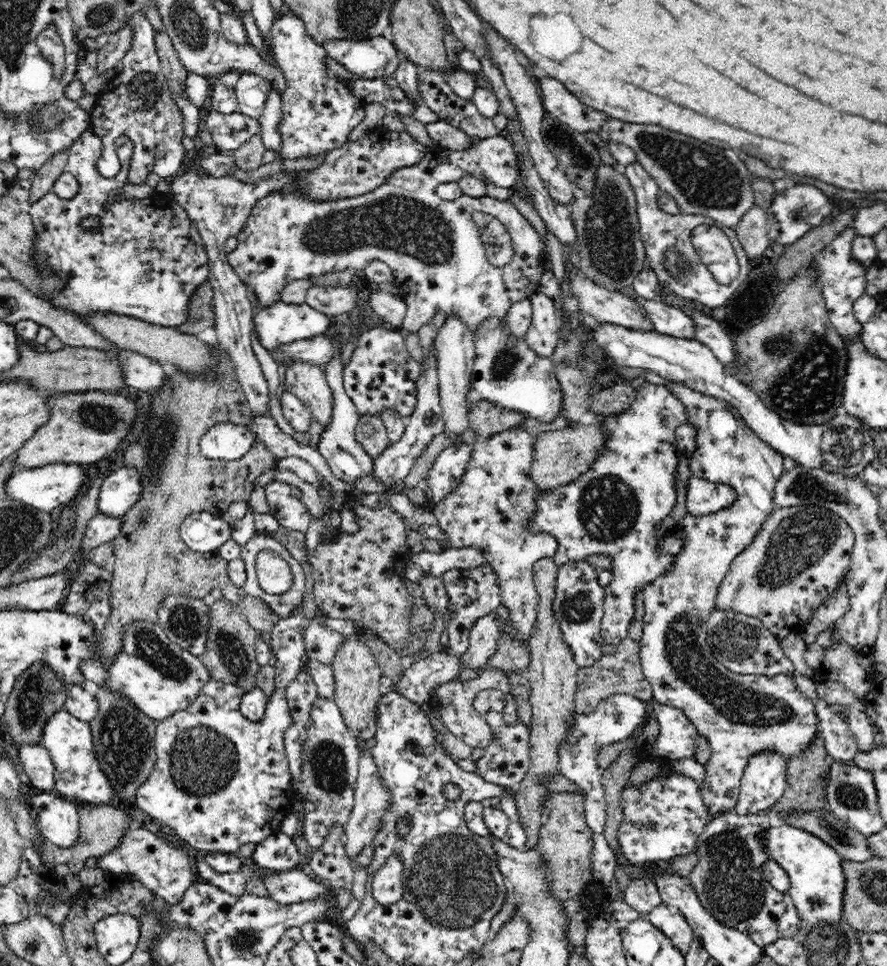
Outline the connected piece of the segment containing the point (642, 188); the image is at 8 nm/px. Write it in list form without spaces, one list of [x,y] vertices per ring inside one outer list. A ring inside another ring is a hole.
[[[637,161],[628,164],[624,170],[624,175],[632,189],[637,200],[637,215],[640,220],[641,239],[645,243],[646,262],[650,264],[657,273],[657,279],[670,292],[680,298],[689,301],[698,301],[700,304],[711,309],[716,309],[728,303],[728,298],[736,292],[736,288],[746,280],[750,272],[750,258],[746,255],[742,243],[738,240],[736,228],[734,225],[721,224],[713,218],[702,216],[701,214],[668,214],[660,209],[657,201],[658,185],[654,179],[646,172],[646,169]],[[709,223],[718,227],[728,235],[732,246],[734,247],[739,262],[739,275],[730,283],[722,284],[718,282],[708,267],[702,263],[699,254],[694,250],[694,245],[690,242],[690,232],[702,224]]]

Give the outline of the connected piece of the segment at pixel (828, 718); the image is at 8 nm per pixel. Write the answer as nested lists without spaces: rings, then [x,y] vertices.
[[[818,697],[815,701],[817,716],[820,720],[820,731],[824,737],[824,748],[834,761],[851,763],[854,755],[858,754],[858,744],[847,719],[842,719],[841,713],[833,712],[828,703]]]

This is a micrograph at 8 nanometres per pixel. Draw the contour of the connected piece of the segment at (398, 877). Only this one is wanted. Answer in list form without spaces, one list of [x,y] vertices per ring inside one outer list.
[[[393,857],[384,867],[374,873],[372,883],[373,897],[381,904],[395,904],[403,894],[402,859]]]

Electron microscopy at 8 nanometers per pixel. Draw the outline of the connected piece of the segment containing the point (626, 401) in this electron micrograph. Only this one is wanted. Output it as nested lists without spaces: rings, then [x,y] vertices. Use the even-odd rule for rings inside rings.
[[[617,381],[615,385],[600,389],[590,396],[590,411],[596,415],[618,414],[632,406],[636,397],[636,390],[631,384]]]

